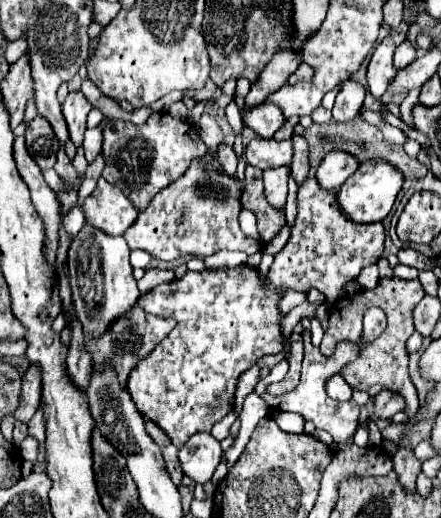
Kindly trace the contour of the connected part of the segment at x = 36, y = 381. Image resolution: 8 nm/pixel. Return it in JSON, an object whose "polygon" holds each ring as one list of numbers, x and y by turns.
{"polygon":[[30,364,26,374,22,376,22,402,20,408,16,410,16,418,28,422,40,404,40,396,42,396,42,372,38,372,36,364]]}

